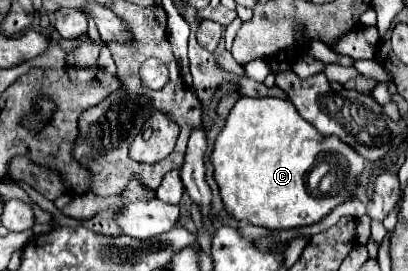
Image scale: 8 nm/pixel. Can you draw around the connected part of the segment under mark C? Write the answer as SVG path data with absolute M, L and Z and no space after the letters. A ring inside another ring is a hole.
M241 97L227 117L211 157L215 165L215 181L221 189L227 213L237 221L245 219L267 229L295 229L319 223L329 211L353 197L359 185L359 175L367 165L367 161L351 145L345 145L339 137L323 137L315 125L297 113L289 99L277 97ZM321 163L325 163L329 171L319 185L309 187L309 173Z

